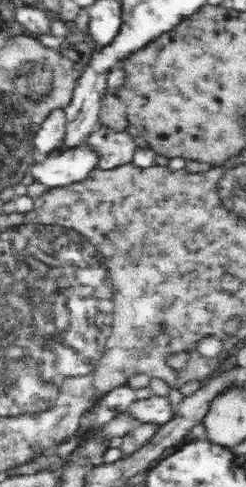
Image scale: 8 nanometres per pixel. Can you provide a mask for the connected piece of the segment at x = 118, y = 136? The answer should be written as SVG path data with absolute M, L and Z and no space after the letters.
M102 124L88 136L85 144L88 146L88 152L96 156L96 168L100 169L112 169L124 163L131 163L137 151L134 137L131 137L126 129L117 131Z

